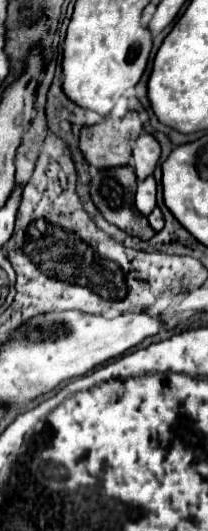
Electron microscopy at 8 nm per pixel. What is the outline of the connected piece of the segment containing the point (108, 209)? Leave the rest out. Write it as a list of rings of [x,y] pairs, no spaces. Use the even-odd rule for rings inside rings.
[[[115,166],[115,168],[105,168],[105,170],[93,170],[93,178],[89,184],[91,200],[99,208],[99,212],[105,216],[107,222],[115,224],[117,228],[125,230],[131,236],[137,236],[141,240],[151,240],[153,238],[153,228],[149,226],[147,218],[141,216],[135,208],[135,188],[137,188],[137,176],[131,166]]]

